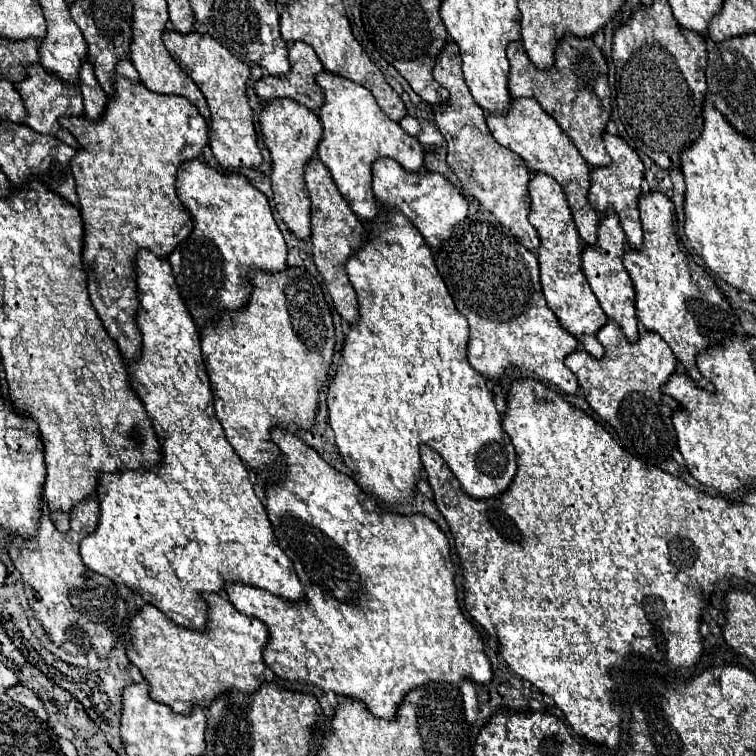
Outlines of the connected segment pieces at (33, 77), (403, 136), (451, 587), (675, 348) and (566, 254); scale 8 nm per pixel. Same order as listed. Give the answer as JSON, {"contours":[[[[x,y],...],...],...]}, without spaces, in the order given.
{"contours":[[[[36,64],[36,68],[32,68],[32,72],[28,72],[28,80],[16,84],[16,90],[20,92],[22,100],[24,100],[24,106],[28,108],[28,116],[26,116],[26,126],[30,126],[32,130],[36,130],[38,134],[50,134],[66,144],[70,144],[72,148],[80,150],[80,144],[76,142],[76,138],[60,126],[58,118],[60,114],[62,116],[82,116],[84,112],[84,104],[82,104],[82,96],[80,96],[80,90],[78,86],[74,84],[64,84],[62,80],[58,80],[54,74],[46,72],[42,66]]],[[[330,72],[318,74],[318,84],[326,96],[320,108],[324,136],[318,146],[318,158],[330,170],[332,180],[352,212],[360,220],[370,222],[378,216],[378,202],[372,194],[372,164],[380,158],[392,158],[406,172],[418,172],[424,166],[424,150],[416,138],[408,136],[398,122],[392,122],[380,110],[372,92],[364,86]]],[[[284,428],[272,430],[272,442],[282,448],[282,454],[284,454],[286,464],[288,464],[288,472],[280,484],[268,486],[268,490],[266,490],[266,500],[268,500],[266,512],[268,512],[268,518],[274,526],[274,534],[276,534],[280,546],[286,550],[288,558],[292,558],[292,562],[294,562],[294,570],[296,570],[296,574],[298,574],[298,578],[306,590],[306,600],[304,602],[286,602],[286,600],[280,600],[280,598],[272,596],[270,592],[264,592],[264,590],[254,588],[254,586],[226,584],[226,594],[228,594],[230,602],[242,614],[258,618],[268,626],[270,642],[268,642],[268,648],[264,652],[266,666],[276,676],[280,676],[282,680],[312,684],[312,686],[320,688],[322,692],[332,690],[334,694],[338,694],[342,698],[364,702],[364,706],[368,708],[368,712],[372,716],[384,718],[384,720],[394,720],[404,696],[408,692],[428,684],[428,682],[442,682],[442,684],[450,684],[454,688],[460,688],[460,684],[464,680],[470,680],[478,686],[488,686],[492,682],[492,664],[490,664],[488,656],[484,654],[484,644],[480,640],[478,630],[462,614],[458,594],[456,594],[456,584],[454,584],[454,562],[450,558],[450,546],[448,546],[448,538],[444,536],[444,532],[432,520],[428,520],[422,514],[408,518],[408,516],[400,516],[400,514],[394,514],[394,512],[382,508],[374,498],[364,494],[362,488],[350,476],[334,470],[328,462],[324,462],[324,458],[316,450],[312,450],[300,438],[290,434],[290,430],[284,430]]],[[[650,192],[640,198],[640,220],[644,230],[642,250],[626,248],[624,254],[624,266],[636,288],[636,316],[644,330],[656,332],[662,340],[666,340],[674,356],[688,370],[688,376],[700,388],[714,392],[712,382],[698,372],[696,358],[736,334],[738,318],[734,308],[726,298],[718,304],[708,300],[708,290],[718,288],[710,274],[706,274],[706,270],[686,254],[686,248],[674,234],[674,204],[664,194]]],[[[532,174],[530,176],[530,224],[536,228],[540,236],[540,250],[538,250],[538,262],[540,262],[540,280],[542,280],[542,292],[546,296],[548,308],[558,316],[560,324],[568,328],[572,336],[578,338],[578,342],[584,346],[588,354],[594,358],[604,356],[604,348],[598,342],[596,334],[598,330],[608,322],[604,310],[600,308],[594,292],[590,290],[586,276],[582,272],[582,248],[580,234],[576,230],[572,210],[562,194],[562,188],[556,180],[552,180],[546,174]]]]}

